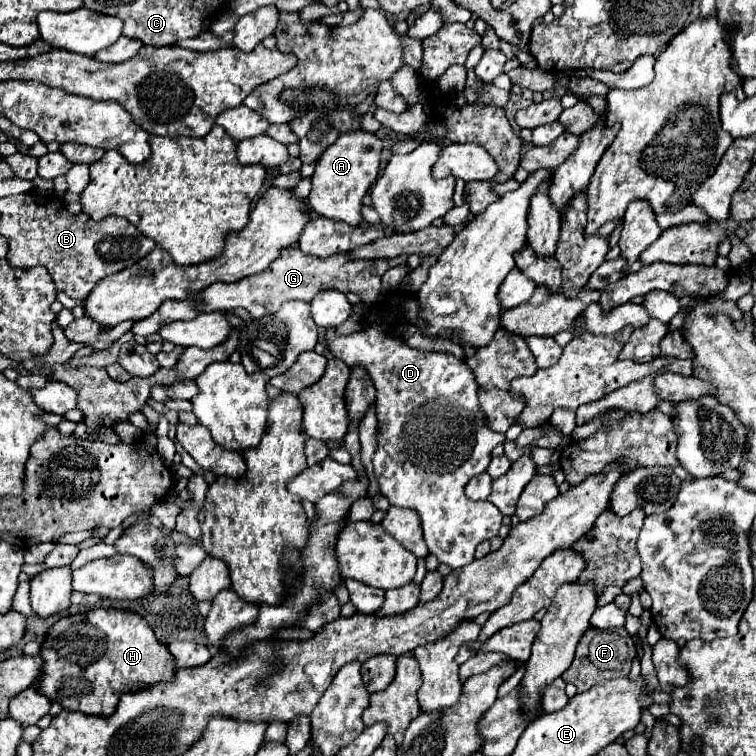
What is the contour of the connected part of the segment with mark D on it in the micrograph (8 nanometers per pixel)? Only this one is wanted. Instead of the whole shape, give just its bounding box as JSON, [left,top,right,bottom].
[326,294,504,568]

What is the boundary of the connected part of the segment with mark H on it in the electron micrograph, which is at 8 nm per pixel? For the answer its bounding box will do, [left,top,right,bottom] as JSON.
[38,608,176,716]

